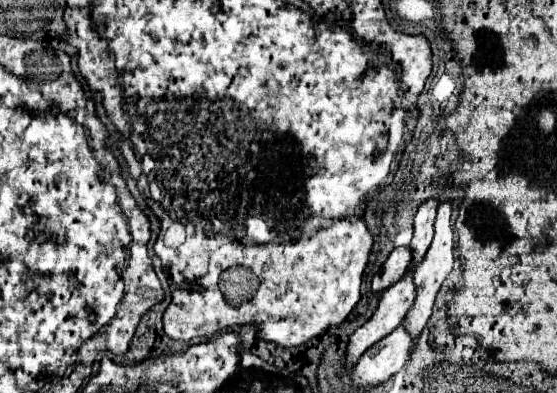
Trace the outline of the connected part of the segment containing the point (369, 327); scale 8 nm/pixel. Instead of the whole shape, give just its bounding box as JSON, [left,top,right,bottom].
[345,273,415,371]

